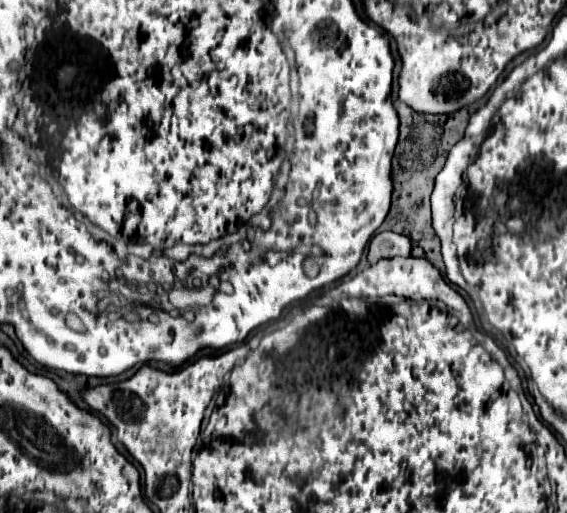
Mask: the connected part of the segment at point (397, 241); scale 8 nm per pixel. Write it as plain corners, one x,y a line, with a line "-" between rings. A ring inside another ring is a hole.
383,231
383,233
377,233
371,243
369,243
369,263
377,263
379,259
385,259
385,257
407,257
411,253
411,243
405,235
399,235
399,233
393,233
393,231

